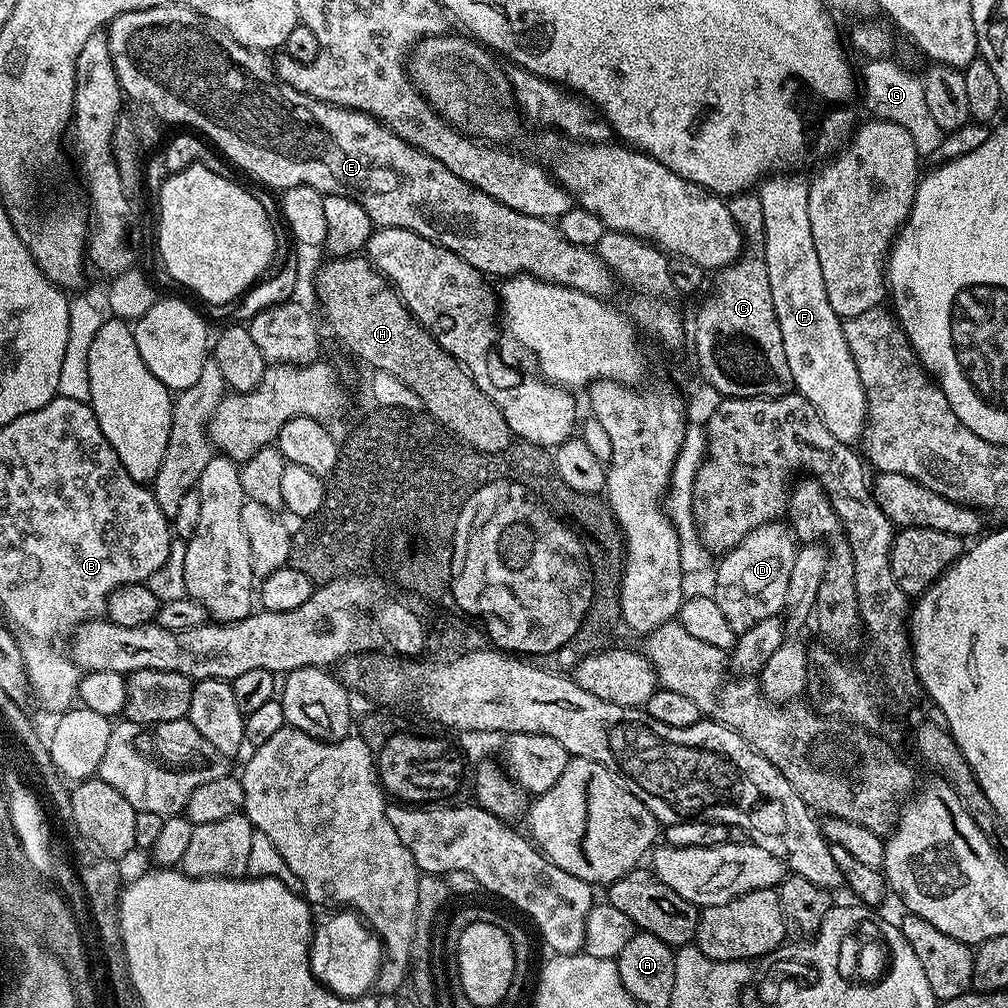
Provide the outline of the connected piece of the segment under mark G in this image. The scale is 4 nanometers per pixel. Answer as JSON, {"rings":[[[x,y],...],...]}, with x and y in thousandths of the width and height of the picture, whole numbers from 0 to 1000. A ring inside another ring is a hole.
{"rings":[[[874,58],[857,63],[853,68],[853,91],[862,111],[866,116],[898,125],[907,138],[910,151],[915,155],[928,154],[931,145],[937,139],[938,132],[927,118],[927,113],[920,104],[916,80],[903,70],[884,61]]]}

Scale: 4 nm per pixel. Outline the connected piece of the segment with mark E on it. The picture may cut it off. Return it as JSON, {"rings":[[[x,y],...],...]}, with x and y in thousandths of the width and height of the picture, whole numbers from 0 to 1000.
{"rings":[[[169,2],[165,6],[153,6],[145,10],[122,12],[121,15],[114,16],[106,25],[105,35],[109,46],[109,58],[113,62],[113,69],[119,82],[120,92],[126,98],[128,95],[128,100],[149,105],[149,109],[153,109],[153,113],[157,113],[159,118],[168,124],[183,123],[179,125],[187,129],[193,129],[203,140],[209,141],[214,150],[223,159],[233,164],[241,174],[243,171],[244,174],[251,175],[255,179],[253,181],[255,184],[267,188],[308,185],[322,192],[351,192],[351,196],[360,204],[363,212],[367,212],[369,221],[373,226],[402,226],[419,236],[430,238],[431,241],[437,242],[442,248],[454,252],[454,256],[466,260],[466,264],[470,264],[484,276],[489,276],[488,274],[503,276],[519,272],[541,278],[547,282],[565,284],[569,288],[577,288],[582,294],[596,296],[606,295],[606,290],[613,286],[611,275],[597,260],[595,253],[588,247],[569,244],[569,240],[562,240],[562,236],[558,236],[555,225],[548,218],[539,218],[533,214],[518,212],[514,208],[506,208],[506,204],[486,196],[486,192],[478,192],[478,188],[458,181],[458,177],[454,177],[454,173],[446,173],[446,169],[442,169],[442,165],[438,165],[438,161],[435,161],[424,155],[419,149],[407,145],[402,139],[395,137],[395,133],[391,133],[378,119],[372,119],[367,113],[356,111],[354,107],[337,107],[333,103],[325,103],[322,99],[313,99],[311,95],[305,95],[296,89],[292,89],[292,85],[288,85],[275,77],[273,70],[268,66],[267,57],[263,53],[254,52],[250,48],[232,42],[232,38],[228,38],[226,32],[220,31],[214,24],[207,24],[203,16],[188,8],[186,3]]]}

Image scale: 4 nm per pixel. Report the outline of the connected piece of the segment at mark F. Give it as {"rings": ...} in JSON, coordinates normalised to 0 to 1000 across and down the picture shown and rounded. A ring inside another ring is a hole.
{"rings":[[[790,173],[763,174],[752,187],[758,221],[756,253],[760,260],[760,272],[764,276],[764,296],[768,296],[768,312],[776,327],[776,343],[780,347],[780,359],[784,363],[789,388],[805,399],[819,427],[823,427],[831,438],[845,442],[856,434],[857,422],[861,419],[861,396],[851,371],[851,363],[839,343],[835,315],[827,312],[827,304],[823,304],[823,296],[819,296],[815,263],[812,261],[808,232],[804,232],[803,180],[786,174]]]}

